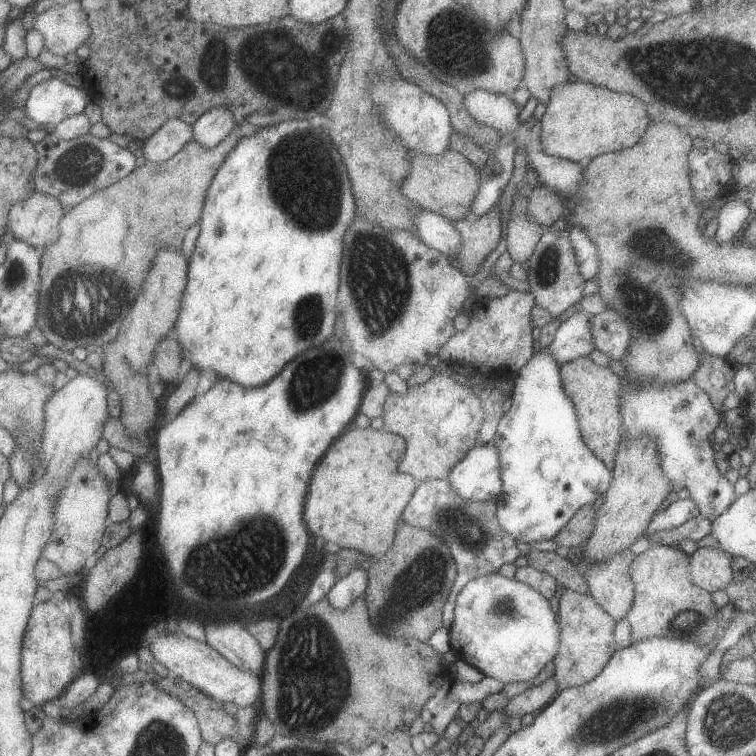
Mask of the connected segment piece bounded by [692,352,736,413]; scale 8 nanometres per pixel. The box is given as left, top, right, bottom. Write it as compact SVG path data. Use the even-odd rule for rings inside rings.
M705 352L704 361L694 372L693 379L696 384L708 393L712 404L720 413L725 411L724 400L730 392L736 391L734 387L735 367L731 367L729 360L722 357L713 357Z

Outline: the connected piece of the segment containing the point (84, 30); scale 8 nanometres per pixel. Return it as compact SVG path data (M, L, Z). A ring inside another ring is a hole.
M79 1L74 5L56 4L44 11L36 29L44 36L44 46L50 52L65 56L90 42L94 26L85 1Z

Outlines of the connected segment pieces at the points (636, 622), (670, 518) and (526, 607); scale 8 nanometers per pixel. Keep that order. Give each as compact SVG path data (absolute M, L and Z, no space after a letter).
M652 545L631 564L635 597L626 620L631 626L633 642L650 637L688 639L712 645L723 635L715 619L718 608L711 594L691 580L691 556L681 548Z
M682 495L676 502L670 503L670 506L664 511L653 515L647 530L650 532L671 529L696 518L700 514L701 512L692 497Z
M498 573L472 579L455 598L453 624L449 628L451 648L458 659L481 670L486 679L494 677L504 684L531 682L542 668L553 661L559 651L560 633L555 602L545 599L542 594L527 584L509 579Z

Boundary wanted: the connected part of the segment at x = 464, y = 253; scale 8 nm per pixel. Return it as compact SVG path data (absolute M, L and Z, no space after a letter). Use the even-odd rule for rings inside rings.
M494 206L484 216L462 219L454 226L461 234L461 252L456 256L456 266L462 265L471 278L488 254L500 244L502 213Z

